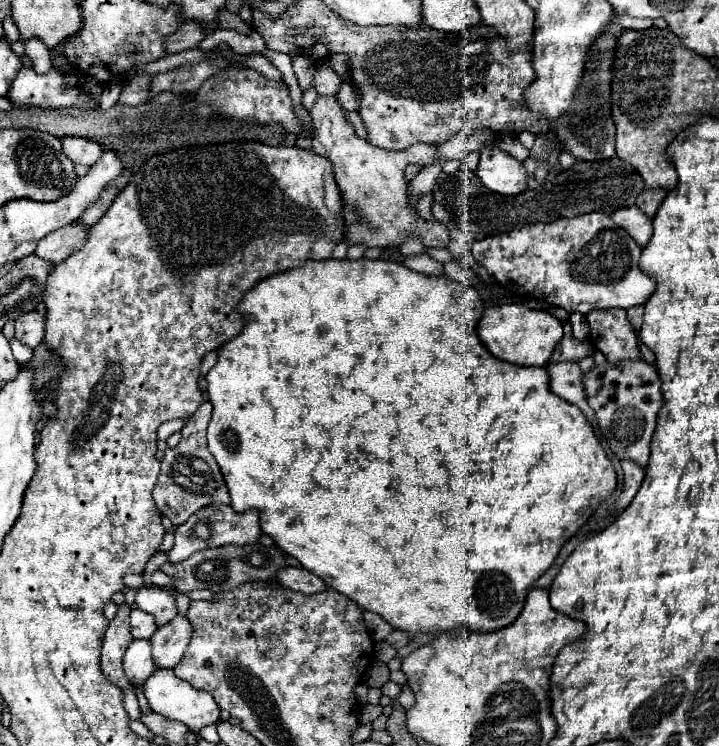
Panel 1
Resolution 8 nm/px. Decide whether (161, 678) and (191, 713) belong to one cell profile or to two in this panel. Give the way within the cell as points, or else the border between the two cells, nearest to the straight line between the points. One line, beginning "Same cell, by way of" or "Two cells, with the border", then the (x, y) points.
Same cell, by way of (178, 695)

